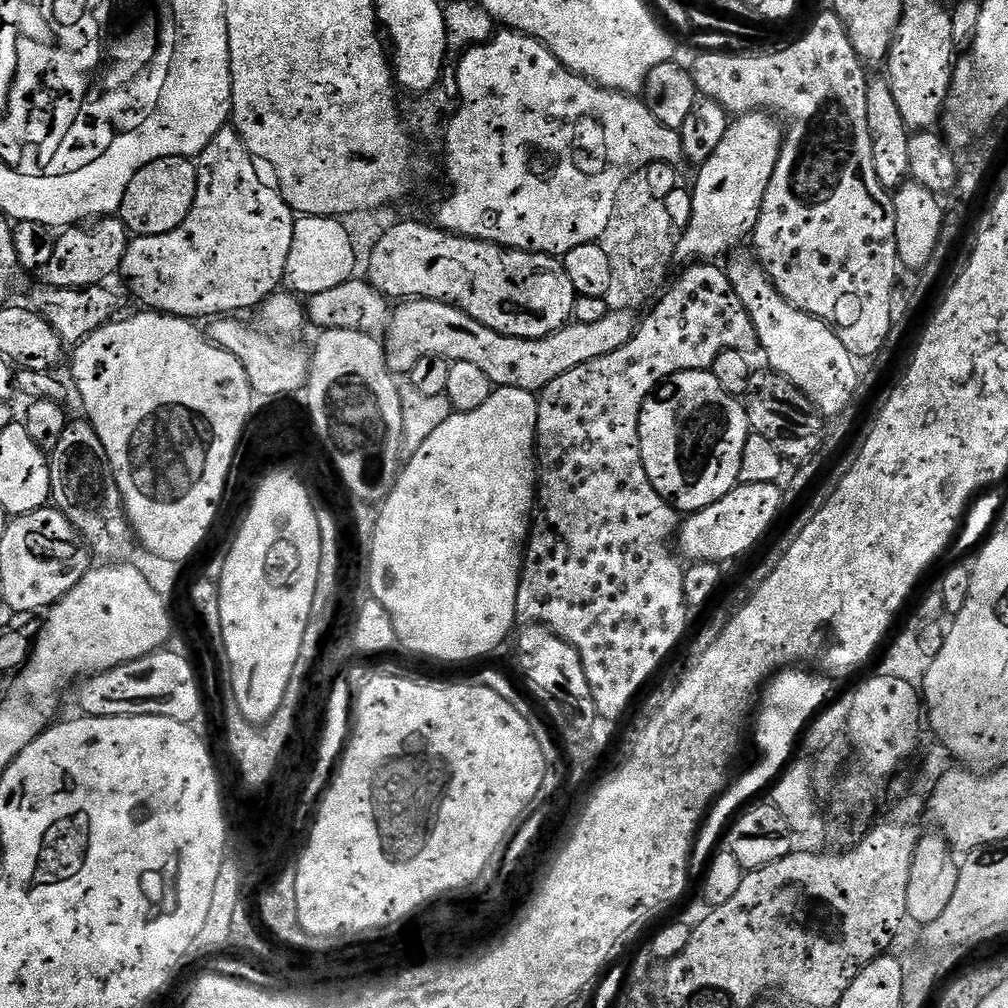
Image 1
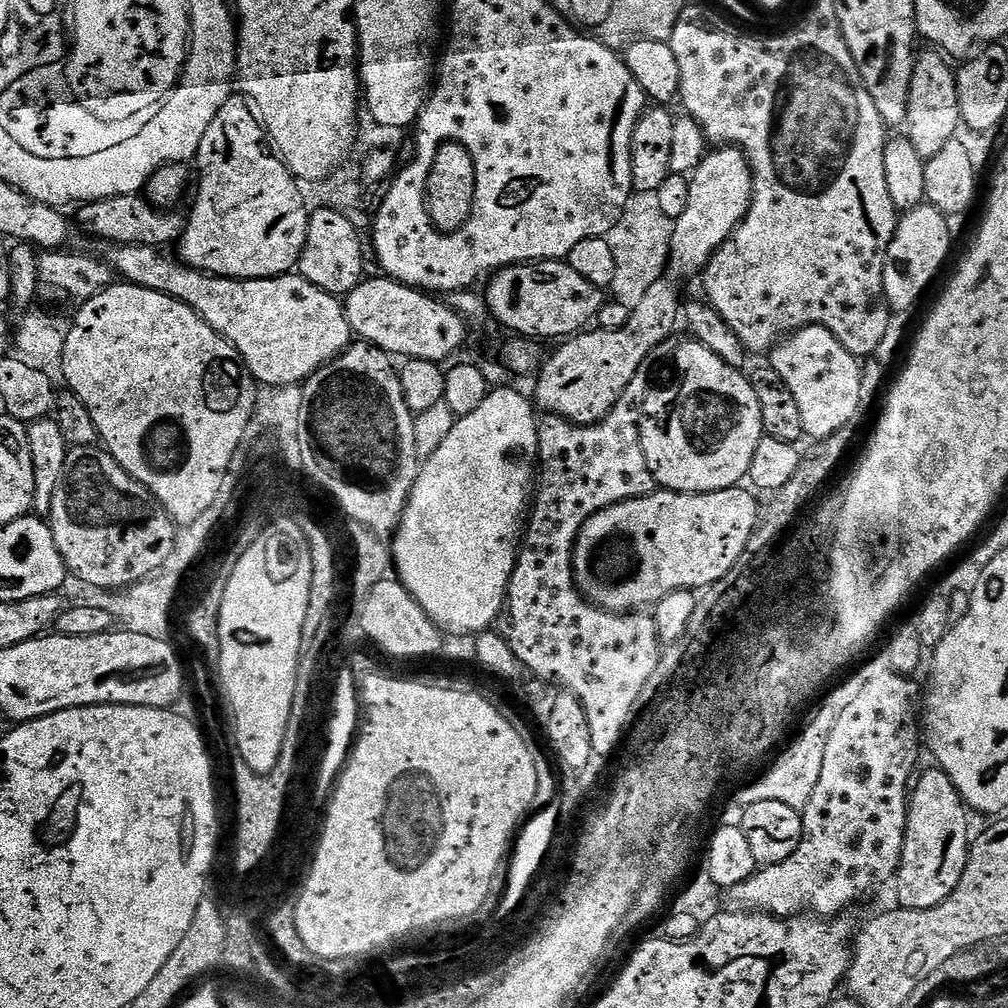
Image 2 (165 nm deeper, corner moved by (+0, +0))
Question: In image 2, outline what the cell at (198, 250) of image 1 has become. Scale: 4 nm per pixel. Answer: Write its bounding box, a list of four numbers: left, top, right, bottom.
[178,94,310,280]

